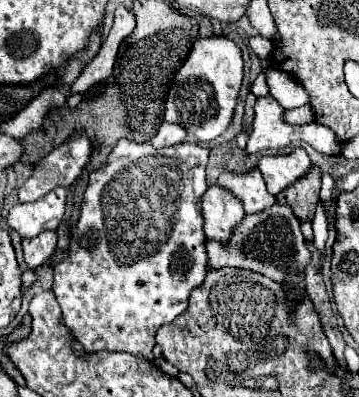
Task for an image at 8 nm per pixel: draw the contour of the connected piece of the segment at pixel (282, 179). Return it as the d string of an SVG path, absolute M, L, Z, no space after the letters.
M296 147L290 155L260 157L258 169L266 181L266 187L272 195L278 195L284 187L302 177L310 167L310 157L304 147Z

